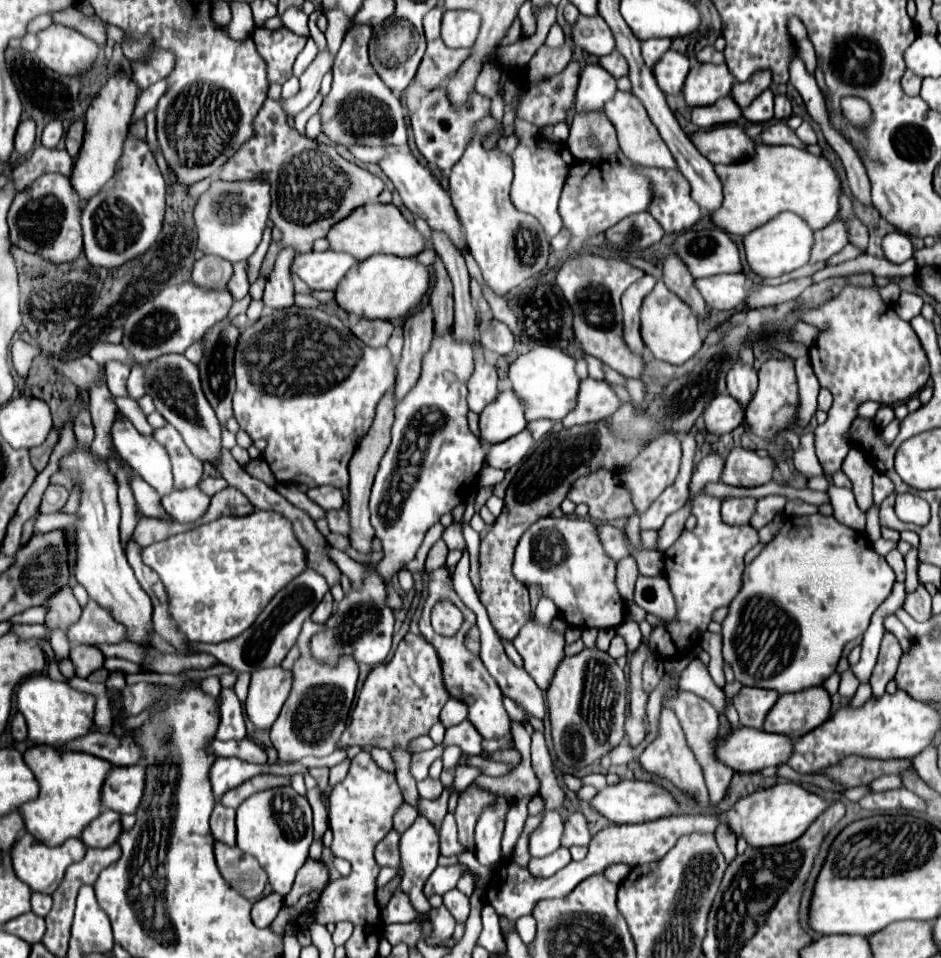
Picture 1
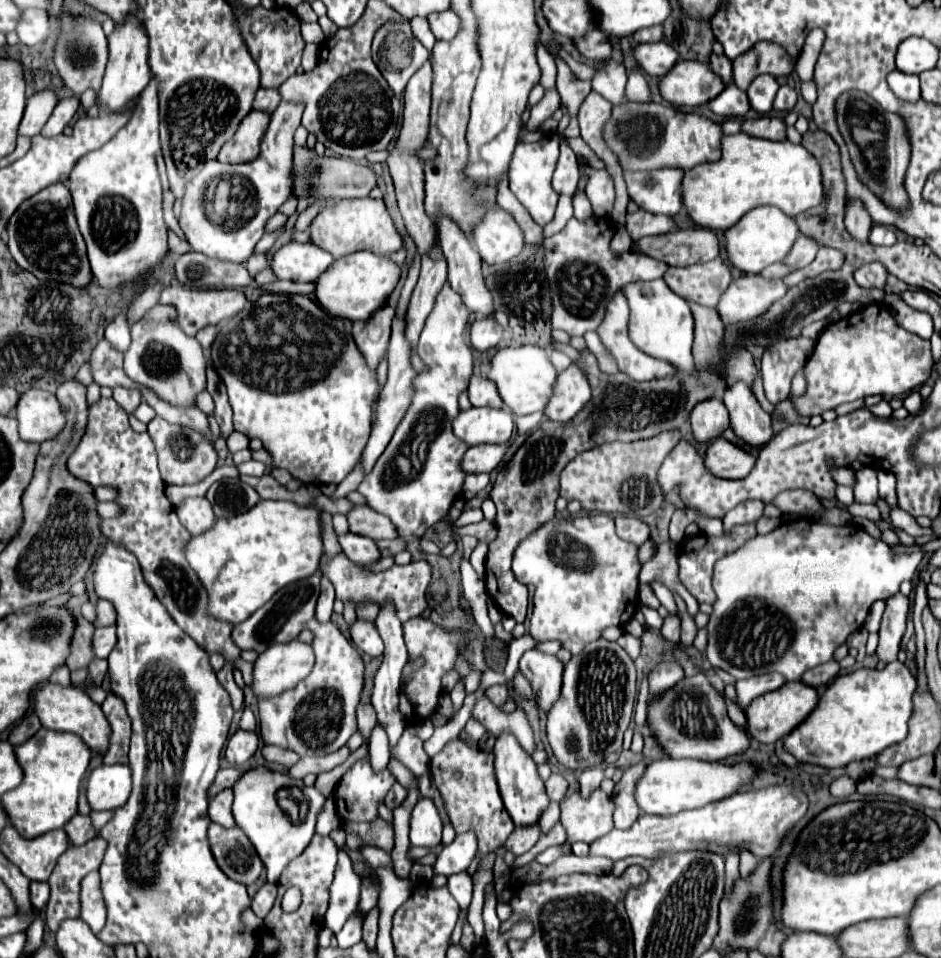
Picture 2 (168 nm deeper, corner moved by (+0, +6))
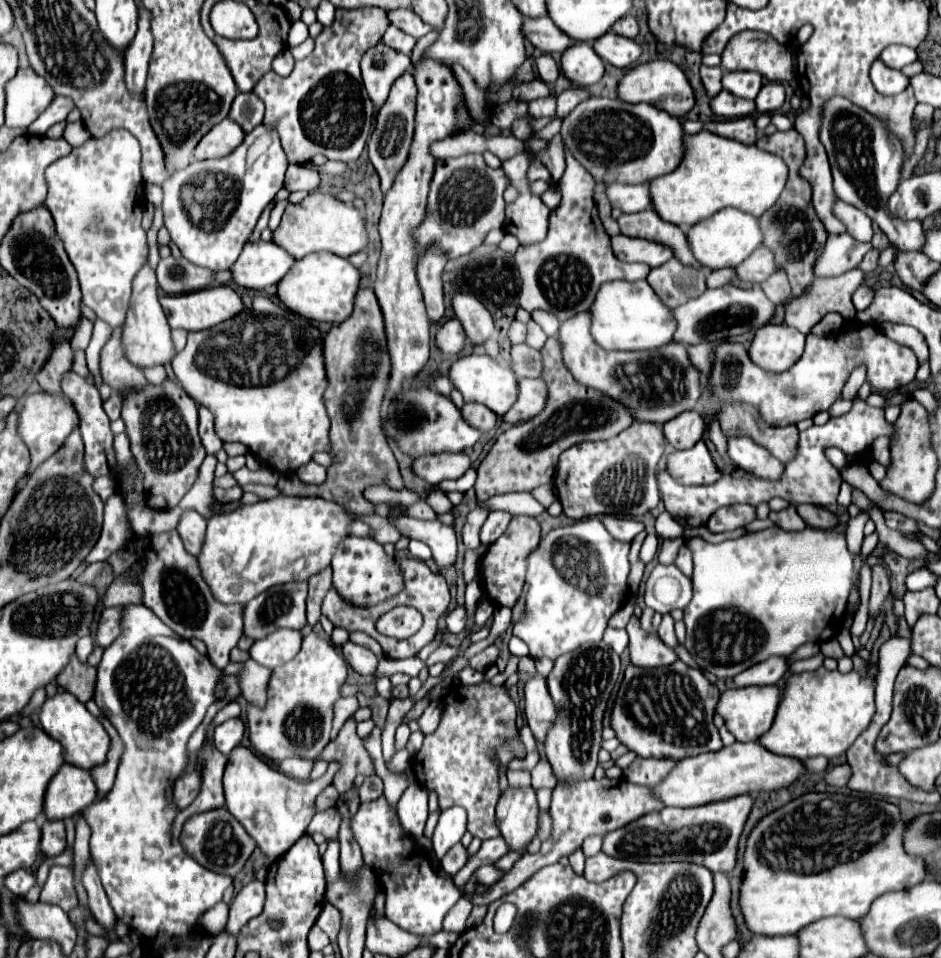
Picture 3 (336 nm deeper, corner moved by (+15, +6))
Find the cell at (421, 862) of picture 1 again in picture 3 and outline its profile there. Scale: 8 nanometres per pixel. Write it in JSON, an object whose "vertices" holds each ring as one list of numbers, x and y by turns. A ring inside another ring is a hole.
{"vertices":[[416,782,410,784,404,790,396,810,398,810,398,820,402,830,410,838,420,840,428,818,428,790]]}

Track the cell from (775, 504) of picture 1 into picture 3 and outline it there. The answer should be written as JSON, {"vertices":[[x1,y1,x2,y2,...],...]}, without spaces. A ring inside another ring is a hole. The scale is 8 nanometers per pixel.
{"vertices":[[796,504,796,510,798,510,798,514,802,516,802,520,804,520,808,526,812,526,812,528,832,530,832,528,836,528,836,524,838,524,836,516,834,516,830,510,822,508,822,506]]}

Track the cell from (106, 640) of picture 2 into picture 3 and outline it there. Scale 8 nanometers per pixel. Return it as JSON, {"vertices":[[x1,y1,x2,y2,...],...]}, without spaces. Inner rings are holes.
{"vertices":[[122,606,106,608,102,612,102,616,98,620,96,636,94,636,94,646,108,648,112,644,112,640,116,640,116,636,120,634,120,610,122,610]]}

